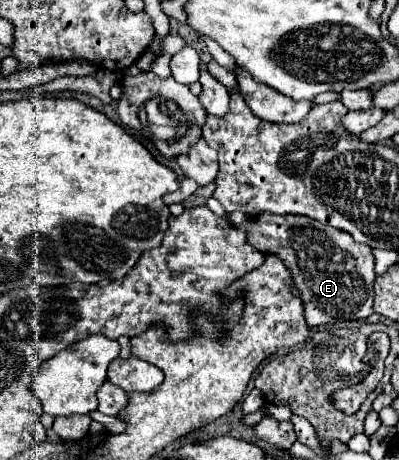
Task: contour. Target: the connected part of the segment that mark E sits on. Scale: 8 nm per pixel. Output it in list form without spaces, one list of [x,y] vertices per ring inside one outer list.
[[[261,213],[253,223],[247,223],[247,241],[261,253],[273,253],[285,263],[301,291],[309,327],[367,319],[373,313],[373,253],[371,247],[355,243],[349,233],[323,227],[305,215]]]

